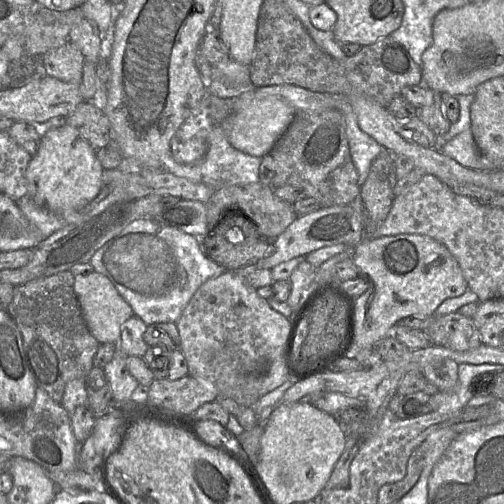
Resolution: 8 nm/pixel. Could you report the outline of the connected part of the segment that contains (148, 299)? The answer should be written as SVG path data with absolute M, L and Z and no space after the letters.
M141 218L126 225L91 257L94 271L107 277L134 314L149 326L176 323L198 288L226 270L203 251L201 237Z

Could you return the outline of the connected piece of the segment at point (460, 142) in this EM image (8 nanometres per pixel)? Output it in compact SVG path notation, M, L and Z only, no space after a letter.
M470 129L448 141L441 152L463 167L477 171L492 170L491 163L479 153Z

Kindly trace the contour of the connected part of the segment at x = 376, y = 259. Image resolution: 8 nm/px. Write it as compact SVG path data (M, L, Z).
M425 235L365 237L353 249L353 262L360 276L369 282L369 288L353 301L354 338L348 358L358 360L365 368L384 361L375 354L374 345L391 334L400 320L409 316L432 317L443 301L459 297L468 289L454 256L443 244Z

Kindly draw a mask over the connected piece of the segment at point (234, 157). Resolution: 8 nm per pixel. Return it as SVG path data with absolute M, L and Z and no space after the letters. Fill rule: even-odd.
M216 128L210 135L210 145L202 160L195 164L183 164L176 161L171 152L168 151L163 155L163 168L176 177L203 183L216 191L230 186L259 182L261 161L262 157L252 156L232 147L227 136L223 135L220 128Z

